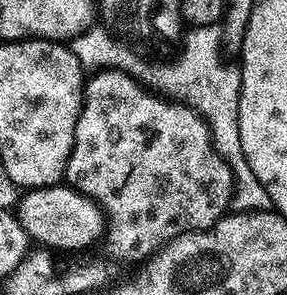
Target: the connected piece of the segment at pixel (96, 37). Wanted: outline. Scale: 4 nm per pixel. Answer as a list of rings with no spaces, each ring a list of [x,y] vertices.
[[[97,23],[90,25],[88,29],[84,29],[76,37],[72,38],[71,48],[73,54],[82,59],[88,59],[88,57],[109,57],[108,64],[112,68],[121,69],[125,73],[131,74],[135,80],[141,82],[146,89],[152,91],[154,94],[160,95],[170,101],[175,101],[179,105],[185,105],[189,109],[193,109],[205,121],[205,126],[209,129],[209,138],[213,141],[213,150],[229,165],[230,170],[238,171],[237,169],[241,169],[241,177],[239,173],[235,185],[239,193],[241,189],[241,201],[245,204],[242,206],[248,207],[253,211],[265,211],[271,205],[269,196],[265,188],[259,183],[259,179],[255,179],[251,167],[245,164],[243,147],[239,143],[239,91],[241,90],[241,71],[236,64],[228,65],[221,58],[221,28],[222,26],[220,24],[199,25],[190,28],[180,42],[179,48],[181,48],[181,54],[174,61],[148,61],[147,58],[140,57],[133,50],[136,48],[130,47],[124,40],[114,36],[108,28],[102,27]]]

